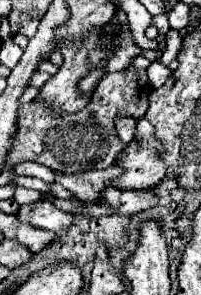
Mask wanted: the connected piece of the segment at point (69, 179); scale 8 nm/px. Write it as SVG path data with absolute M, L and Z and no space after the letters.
M53 170L55 174L55 182L65 186L69 192L73 192L73 196L81 202L97 202L97 194L101 194L101 190L105 190L113 178L113 174L117 174L117 170L85 170L79 174L65 174L59 170Z

